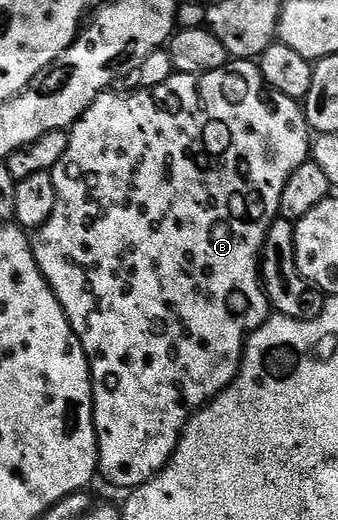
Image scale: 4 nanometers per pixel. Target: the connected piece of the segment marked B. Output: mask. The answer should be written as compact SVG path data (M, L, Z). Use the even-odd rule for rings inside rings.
M232 60L223 68L201 76L176 72L166 78L162 86L141 92L129 91L124 94L128 96L115 96L114 93L112 90L103 92L68 132L66 154L62 154L58 166L51 171L56 191L54 214L50 214L41 228L35 229L30 243L40 272L54 290L88 359L99 475L104 475L116 488L131 490L153 480L168 465L189 420L219 392L225 392L232 385L248 337L270 315L268 296L260 278L260 252L272 221L277 219L282 190L286 190L290 174L309 159L310 129L301 101L271 92L262 78L259 63L251 60Z

